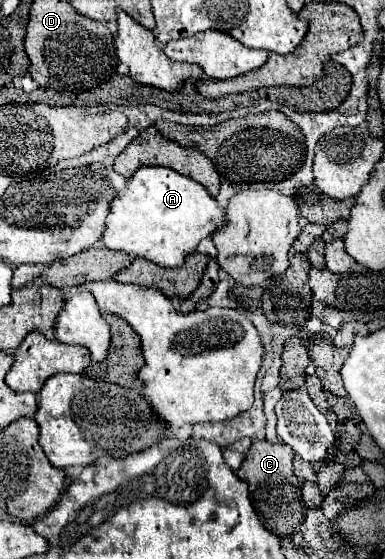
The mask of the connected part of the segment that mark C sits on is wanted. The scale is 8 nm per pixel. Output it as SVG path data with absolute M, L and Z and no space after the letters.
M256 441L244 455L242 467L236 471L236 475L250 487L250 501L254 505L258 519L280 541L292 539L296 533L300 533L300 527L304 527L306 503L302 499L302 483L292 471L292 457L294 457L292 449L288 449L288 445L284 443Z

